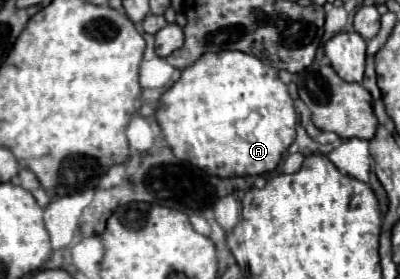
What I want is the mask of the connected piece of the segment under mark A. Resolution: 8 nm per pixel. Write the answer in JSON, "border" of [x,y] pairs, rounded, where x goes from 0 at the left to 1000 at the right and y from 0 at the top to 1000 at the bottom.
{"border":[[[603,183],[513,190],[493,211],[493,226],[458,247],[448,290],[398,355],[388,427],[438,563],[473,577],[518,627],[538,634],[613,634],[683,613],[708,548],[738,505],[743,455],[733,355],[723,348],[718,305],[698,283],[693,247],[658,226],[638,197]]]}

